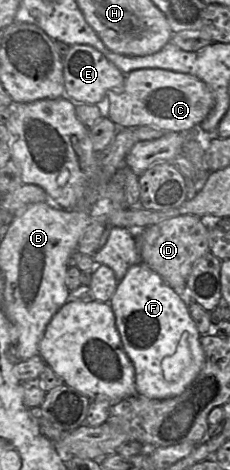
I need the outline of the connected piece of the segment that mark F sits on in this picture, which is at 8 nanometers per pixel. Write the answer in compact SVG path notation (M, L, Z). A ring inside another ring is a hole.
M139 262L132 265L123 279L118 281L109 304L115 315L122 347L134 366L136 395L162 400L183 393L195 380L205 361L205 353L200 343L201 334L185 302L158 273Z

